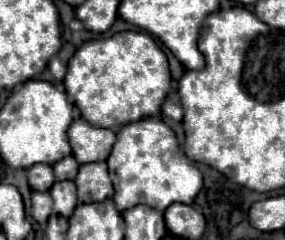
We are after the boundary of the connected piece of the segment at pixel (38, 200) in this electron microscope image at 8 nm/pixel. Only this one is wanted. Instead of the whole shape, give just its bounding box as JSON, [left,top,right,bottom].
[32,192,52,224]

